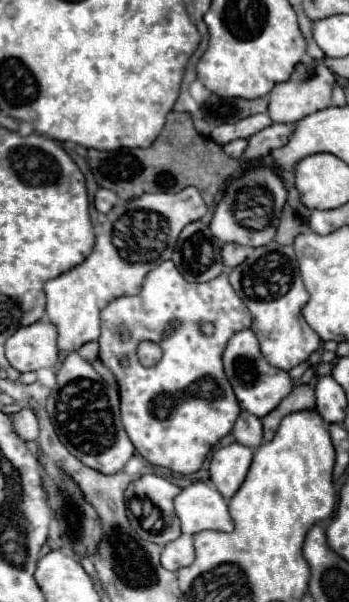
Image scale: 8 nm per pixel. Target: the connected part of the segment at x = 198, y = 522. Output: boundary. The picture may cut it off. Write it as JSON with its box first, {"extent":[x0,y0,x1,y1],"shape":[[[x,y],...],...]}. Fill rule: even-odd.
{"extent":[174,481,234,535],"shape":[[[196,481],[188,485],[174,499],[174,505],[184,533],[194,535],[206,529],[230,533],[234,529],[224,497],[210,483]]]}

